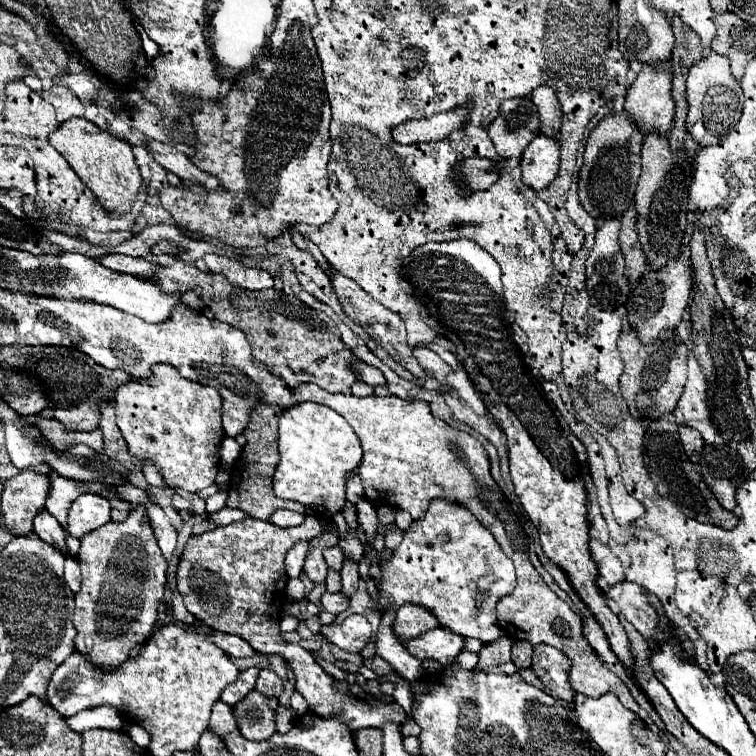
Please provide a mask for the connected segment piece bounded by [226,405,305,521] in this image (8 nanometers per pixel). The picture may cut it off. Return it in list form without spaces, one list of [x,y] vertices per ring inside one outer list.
[[[256,405],[256,409],[250,413],[250,423],[244,429],[246,445],[242,449],[242,455],[238,461],[230,467],[230,487],[228,487],[228,501],[226,507],[242,509],[254,519],[268,521],[270,515],[276,509],[288,509],[291,511],[304,513],[302,503],[294,501],[284,501],[274,495],[272,489],[272,477],[278,465],[278,419],[282,415],[282,409],[276,405]]]

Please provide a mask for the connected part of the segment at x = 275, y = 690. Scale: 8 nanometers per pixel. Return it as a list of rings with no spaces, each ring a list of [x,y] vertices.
[[[264,669],[264,671],[260,671],[254,689],[258,693],[264,693],[266,697],[280,697],[280,693],[284,691],[284,681],[274,671]]]

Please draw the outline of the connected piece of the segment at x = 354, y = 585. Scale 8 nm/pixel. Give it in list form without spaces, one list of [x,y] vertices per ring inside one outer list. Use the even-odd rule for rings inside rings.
[[[344,559],[344,567],[342,567],[340,575],[342,575],[342,595],[352,597],[356,593],[356,589],[358,589],[358,579],[360,579],[358,563]]]

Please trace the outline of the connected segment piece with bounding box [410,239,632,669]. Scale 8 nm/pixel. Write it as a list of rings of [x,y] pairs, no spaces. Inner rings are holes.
[[[452,239],[446,241],[446,245],[432,243],[418,247],[414,251],[414,269],[410,273],[416,297],[426,303],[426,311],[432,319],[442,321],[442,337],[458,349],[460,365],[468,375],[472,373],[472,381],[482,393],[490,415],[508,439],[514,491],[538,529],[546,557],[568,575],[570,585],[606,633],[612,651],[630,669],[632,655],[628,637],[596,585],[598,571],[588,551],[588,501],[584,491],[584,479],[588,473],[586,451],[562,421],[554,405],[550,407],[540,381],[532,375],[532,369],[524,363],[520,347],[512,339],[500,297],[500,265],[476,241]]]

